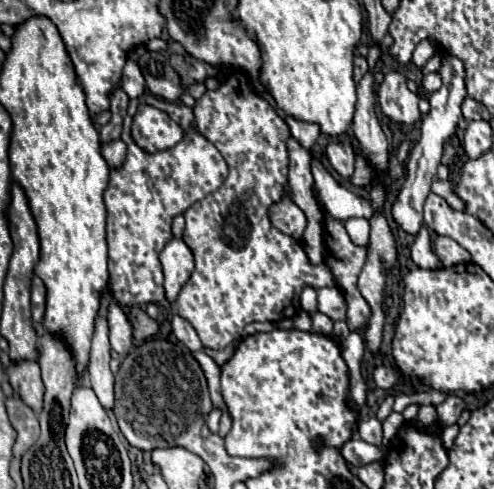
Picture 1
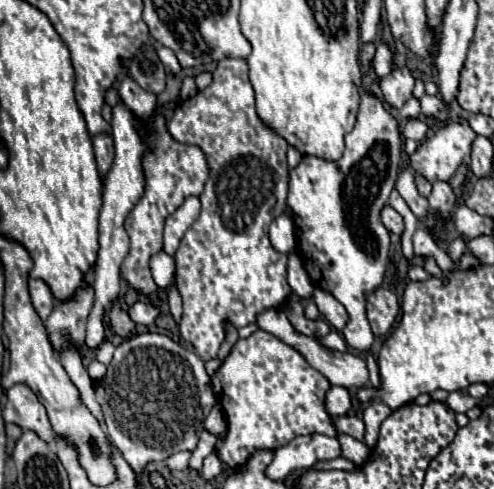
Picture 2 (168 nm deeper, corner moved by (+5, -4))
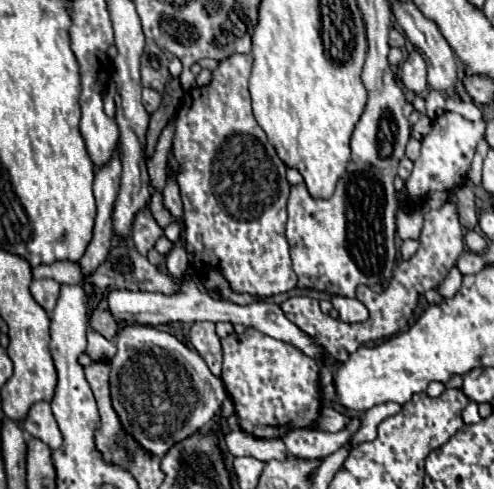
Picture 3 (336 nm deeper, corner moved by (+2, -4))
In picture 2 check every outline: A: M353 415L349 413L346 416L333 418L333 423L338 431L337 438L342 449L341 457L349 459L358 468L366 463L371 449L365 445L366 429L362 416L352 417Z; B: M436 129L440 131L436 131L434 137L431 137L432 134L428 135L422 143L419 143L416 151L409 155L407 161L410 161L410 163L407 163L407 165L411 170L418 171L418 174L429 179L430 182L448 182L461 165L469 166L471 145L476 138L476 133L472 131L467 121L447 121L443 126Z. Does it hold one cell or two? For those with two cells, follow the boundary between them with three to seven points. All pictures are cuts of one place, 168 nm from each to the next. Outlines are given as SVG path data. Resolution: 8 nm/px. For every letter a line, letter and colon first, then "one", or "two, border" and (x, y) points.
A: two, border (338, 434), (349, 434), (364, 443)
B: one

